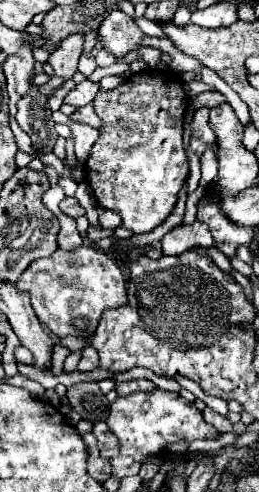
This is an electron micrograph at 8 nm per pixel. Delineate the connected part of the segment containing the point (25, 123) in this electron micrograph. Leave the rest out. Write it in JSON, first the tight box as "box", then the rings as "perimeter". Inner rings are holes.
{"box":[16,72,56,152],"perimeter":[[[36,72],[30,76],[30,90],[20,98],[16,120],[18,126],[32,138],[32,146],[38,152],[50,152],[56,144],[56,130],[52,120],[52,110],[48,108],[48,96],[32,84]]]}

